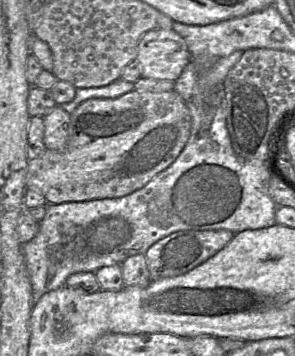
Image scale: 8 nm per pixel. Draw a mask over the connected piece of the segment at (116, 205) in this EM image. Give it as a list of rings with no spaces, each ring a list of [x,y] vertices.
[[[191,59],[175,81],[174,91],[182,97],[188,108],[191,130],[185,147],[168,168],[141,189],[124,197],[47,205],[46,214],[39,222],[37,235],[22,246],[34,303],[45,293],[65,286],[70,275],[121,265],[128,257],[145,254],[157,241],[178,231],[229,230],[235,234],[276,224],[278,206],[270,194],[270,175],[264,162],[245,160],[232,148],[225,117],[223,85],[221,89],[205,91],[200,86],[198,64]]]

